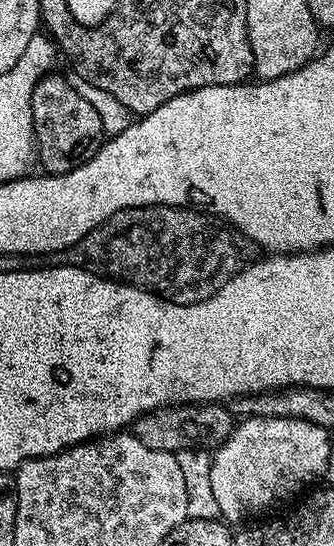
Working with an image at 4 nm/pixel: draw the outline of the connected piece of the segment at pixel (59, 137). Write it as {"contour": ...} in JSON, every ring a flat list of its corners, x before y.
{"contour":[[50,72,45,78,38,80,32,93,32,137,35,157,50,174,65,174,86,164,100,151,106,141,101,117,94,110,93,104,78,94,67,77,59,78,56,72]]}

